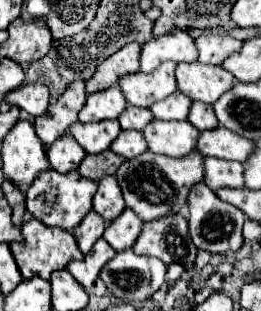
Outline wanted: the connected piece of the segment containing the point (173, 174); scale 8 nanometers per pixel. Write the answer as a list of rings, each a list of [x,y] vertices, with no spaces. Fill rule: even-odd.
[[[145,151],[133,159],[121,163],[117,171],[117,181],[123,191],[125,205],[133,209],[143,221],[159,219],[167,213],[179,213],[187,203],[187,195],[193,183],[203,181],[203,157],[199,151],[191,151],[185,157],[167,157]]]

